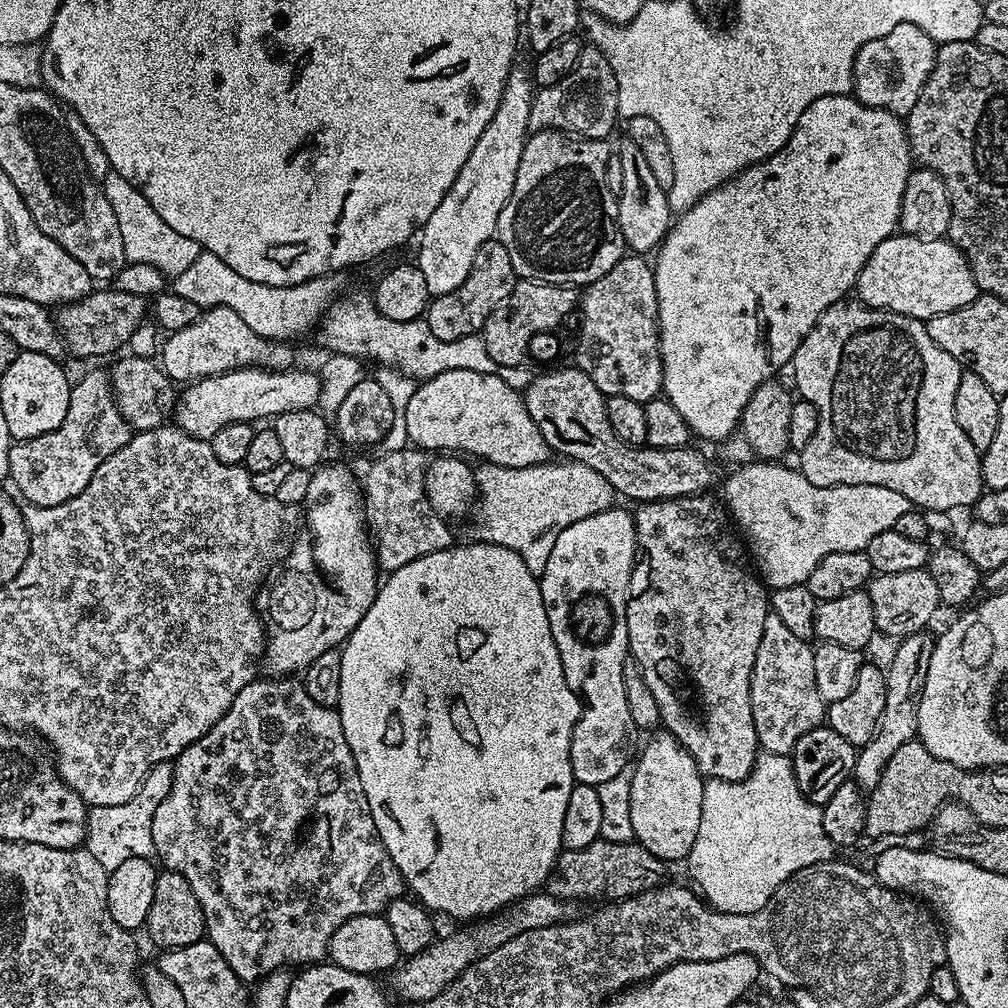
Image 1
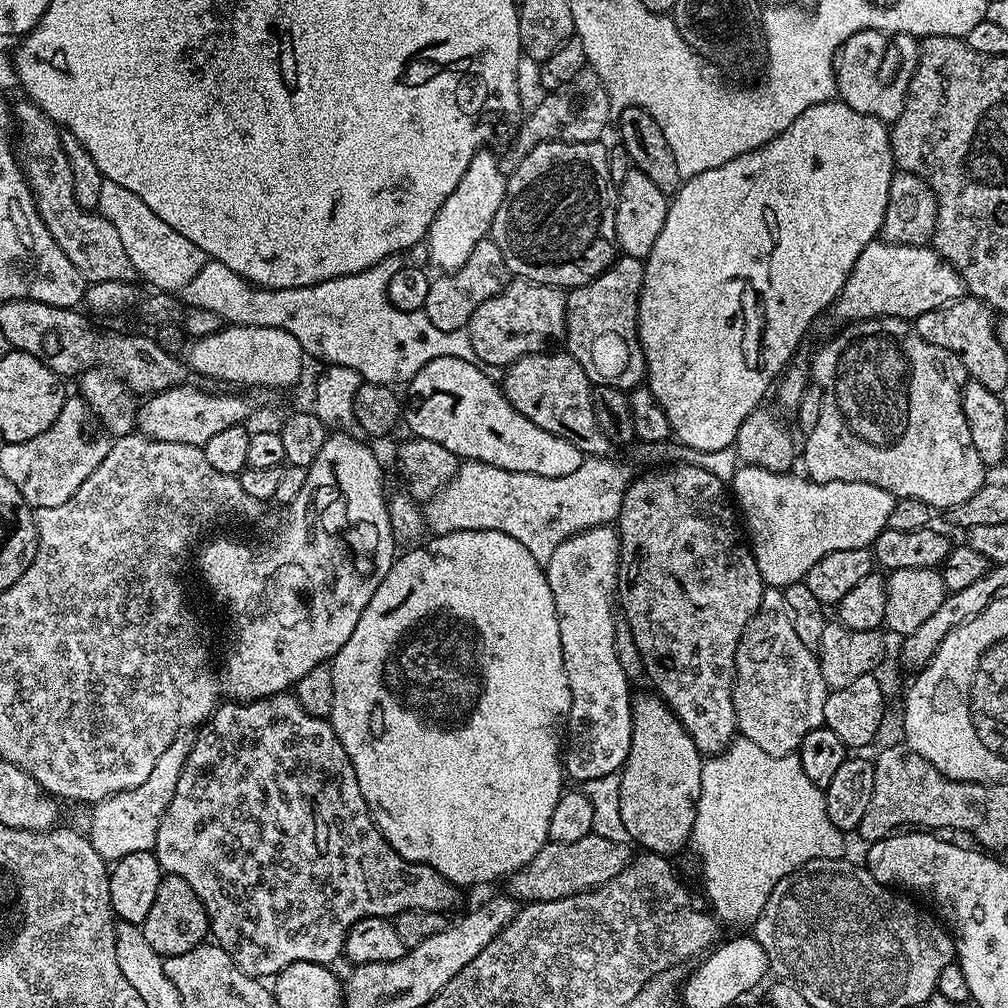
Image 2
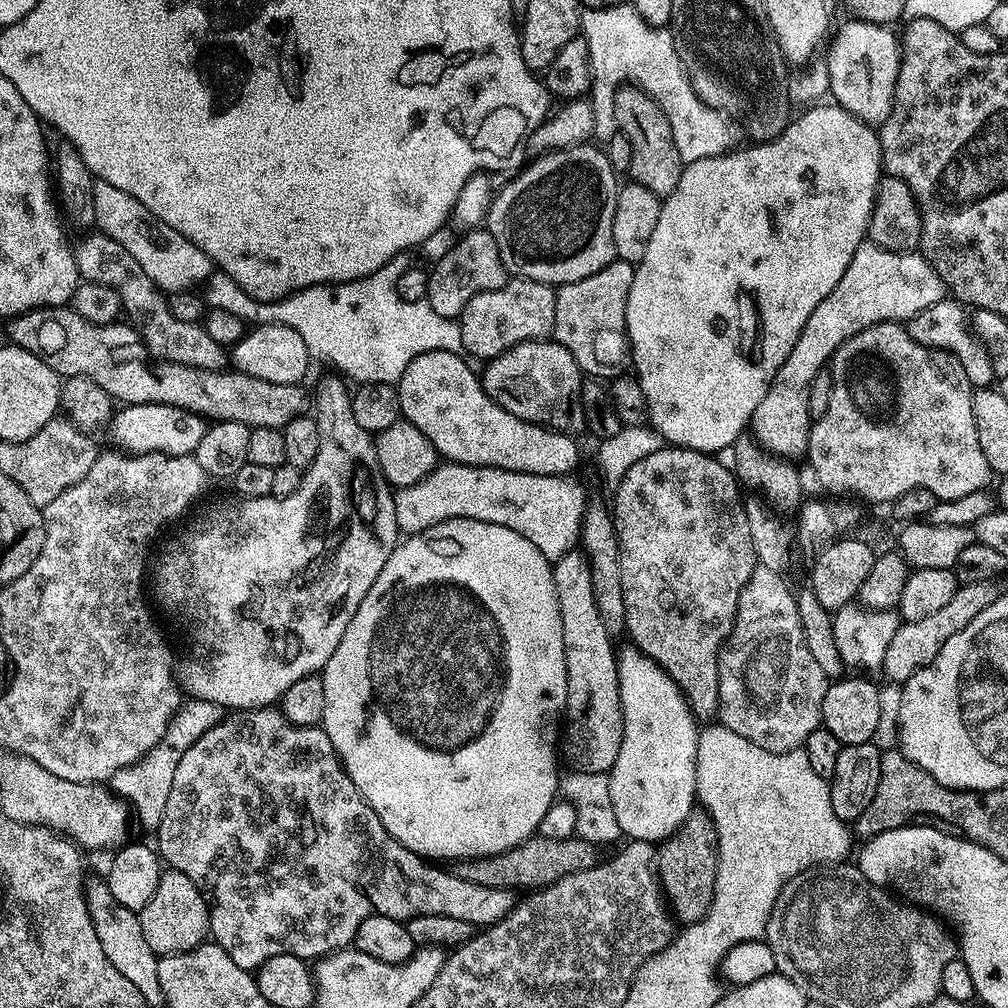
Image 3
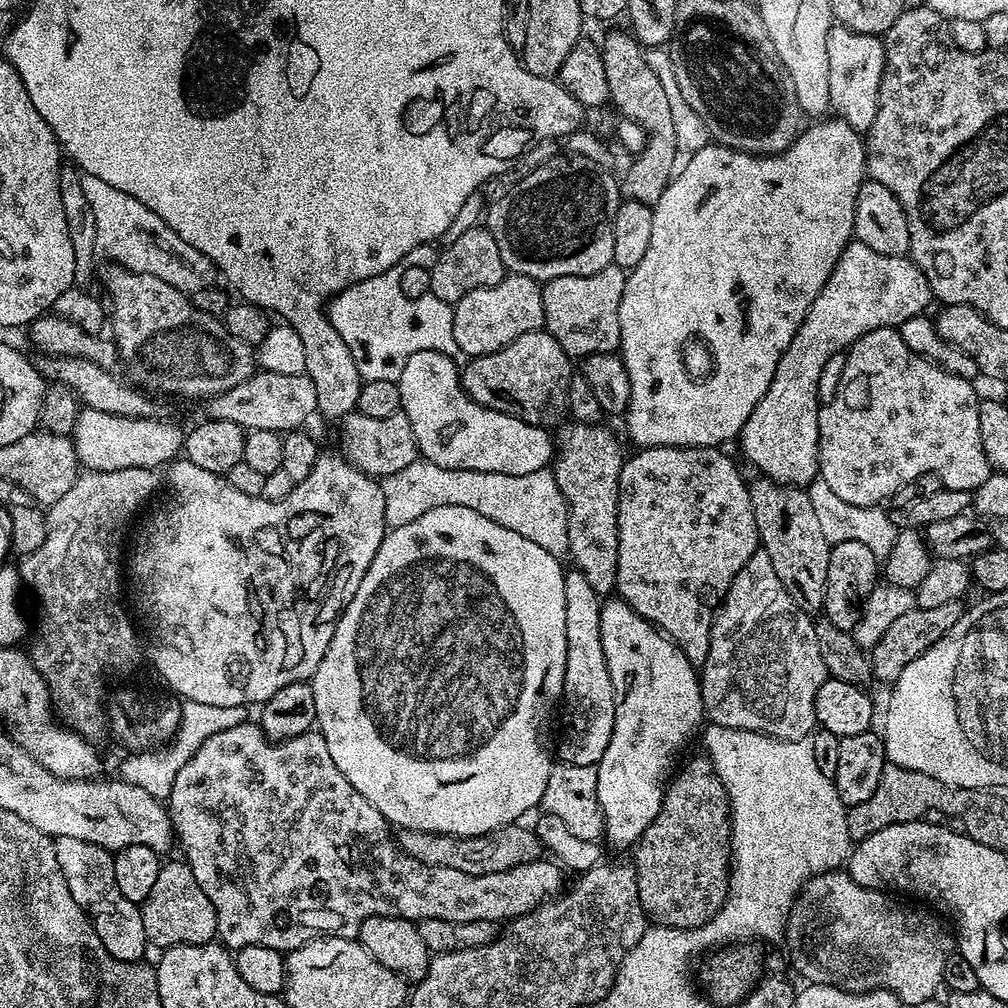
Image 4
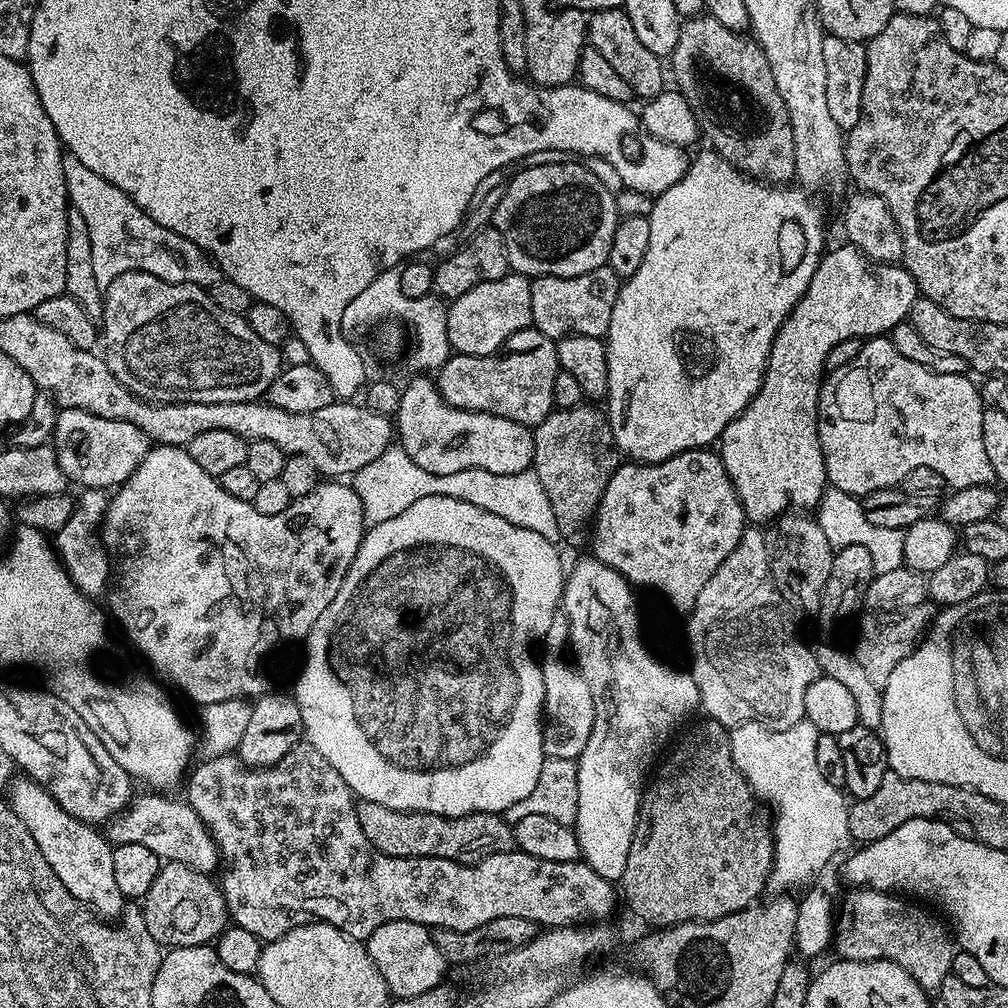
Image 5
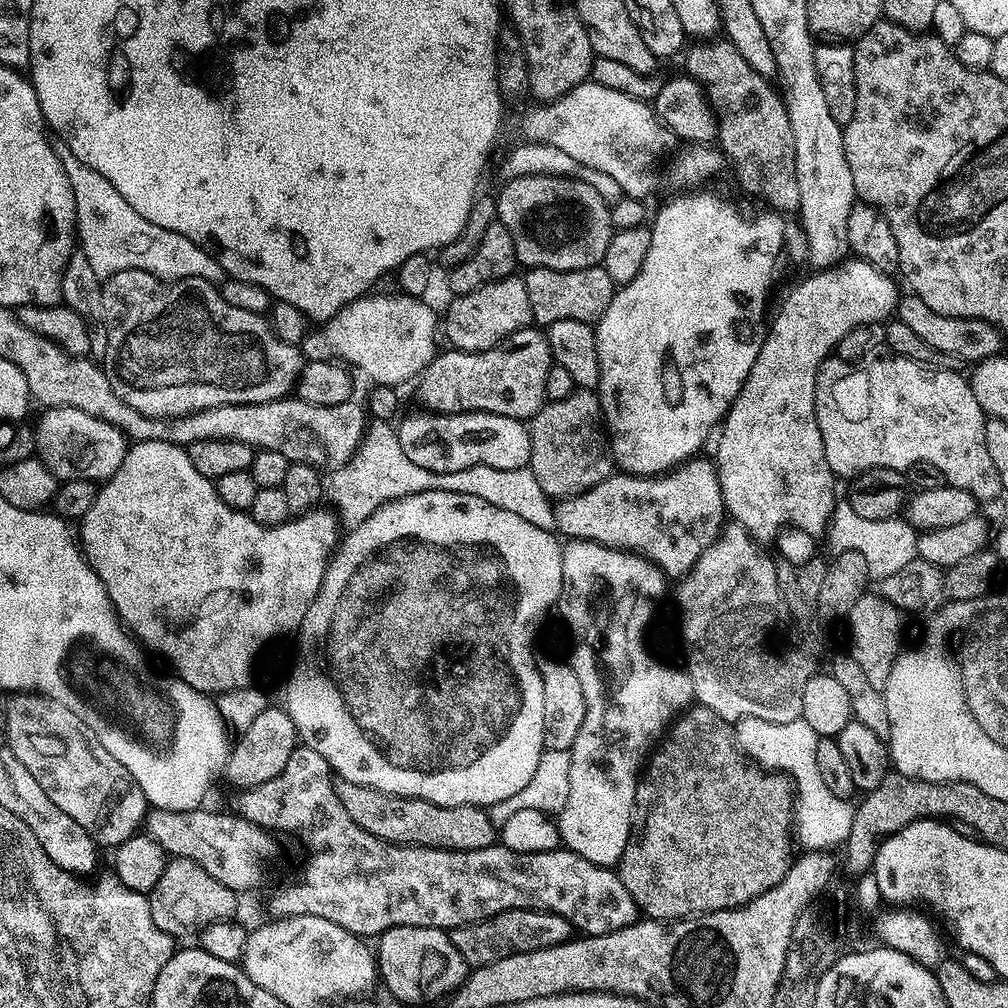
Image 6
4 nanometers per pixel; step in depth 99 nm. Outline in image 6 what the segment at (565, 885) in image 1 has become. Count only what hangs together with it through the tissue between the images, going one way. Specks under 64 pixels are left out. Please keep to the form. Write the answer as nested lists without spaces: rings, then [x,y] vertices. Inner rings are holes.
[[[335,781],[338,802],[362,830],[374,834],[389,844],[406,844],[418,848],[441,848],[451,852],[469,852],[491,848],[497,843],[498,829],[492,825],[487,811],[478,804],[438,806],[413,796],[395,796],[358,782]]]

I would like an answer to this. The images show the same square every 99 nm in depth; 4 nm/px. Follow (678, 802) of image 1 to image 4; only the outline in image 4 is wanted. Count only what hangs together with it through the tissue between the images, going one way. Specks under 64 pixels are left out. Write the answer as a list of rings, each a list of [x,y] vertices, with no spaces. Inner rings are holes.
[[[608,598],[601,603],[600,628],[606,628],[600,633],[610,682],[624,688],[624,700],[622,706],[614,708],[610,746],[596,765],[598,802],[604,814],[606,840],[624,848],[635,845],[646,826],[654,822],[664,801],[672,763],[692,731],[701,727],[700,719],[703,721],[706,713],[697,669],[625,600]]]

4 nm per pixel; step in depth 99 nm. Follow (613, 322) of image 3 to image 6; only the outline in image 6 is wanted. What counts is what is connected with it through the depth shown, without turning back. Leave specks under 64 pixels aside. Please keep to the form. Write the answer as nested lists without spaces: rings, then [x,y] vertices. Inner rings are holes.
[[[603,266],[586,270],[546,270],[529,268],[523,273],[526,295],[530,298],[530,310],[537,325],[547,326],[562,322],[562,318],[574,318],[578,322],[595,325],[606,314],[614,295],[614,285],[610,274]]]

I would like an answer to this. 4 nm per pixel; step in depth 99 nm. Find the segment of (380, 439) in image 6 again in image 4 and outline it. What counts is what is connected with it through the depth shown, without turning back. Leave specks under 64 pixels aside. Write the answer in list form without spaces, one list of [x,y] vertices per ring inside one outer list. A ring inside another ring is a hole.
[[[418,458],[410,462],[406,470],[383,477],[380,489],[386,502],[384,523],[389,529],[406,526],[406,522],[414,522],[414,518],[422,518],[426,510],[438,506],[466,506],[478,510],[482,518],[490,518],[490,522],[498,522],[498,526],[506,526],[506,530],[530,538],[530,542],[542,546],[546,554],[554,554],[557,558],[568,556],[568,503],[562,498],[562,490],[558,490],[558,482],[548,468],[515,476],[443,468]]]

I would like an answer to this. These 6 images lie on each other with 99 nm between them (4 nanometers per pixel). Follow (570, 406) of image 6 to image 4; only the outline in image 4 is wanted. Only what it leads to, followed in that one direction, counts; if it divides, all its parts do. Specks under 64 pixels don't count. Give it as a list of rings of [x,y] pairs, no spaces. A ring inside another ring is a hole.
[[[565,423],[555,433],[554,459],[550,465],[550,470],[558,482],[558,490],[562,490],[562,498],[568,503],[568,556],[576,563],[573,564],[575,571],[584,575],[586,582],[590,582],[590,586],[594,586],[596,595],[601,598],[616,592],[620,471],[626,459],[625,453],[620,453],[620,444],[616,441],[615,434],[604,427],[603,423]]]

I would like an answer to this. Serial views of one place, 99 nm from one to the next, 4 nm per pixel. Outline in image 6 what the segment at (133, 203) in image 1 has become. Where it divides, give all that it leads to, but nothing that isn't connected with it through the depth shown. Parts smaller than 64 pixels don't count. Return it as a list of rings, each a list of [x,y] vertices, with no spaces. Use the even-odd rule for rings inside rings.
[[[57,139],[52,149],[60,156],[66,178],[70,178],[70,186],[74,190],[79,251],[90,261],[90,267],[101,282],[122,270],[142,270],[165,282],[202,278],[219,285],[225,279],[222,266],[209,252],[194,246],[190,238],[174,234],[174,230],[146,222],[146,218],[142,218],[142,214],[138,214],[138,210],[134,210],[134,206],[130,206],[130,202],[126,202],[126,198],[122,198],[122,194],[118,194],[106,178],[102,178],[102,174],[98,174],[98,170],[90,170],[90,166],[78,162],[66,142]]]

